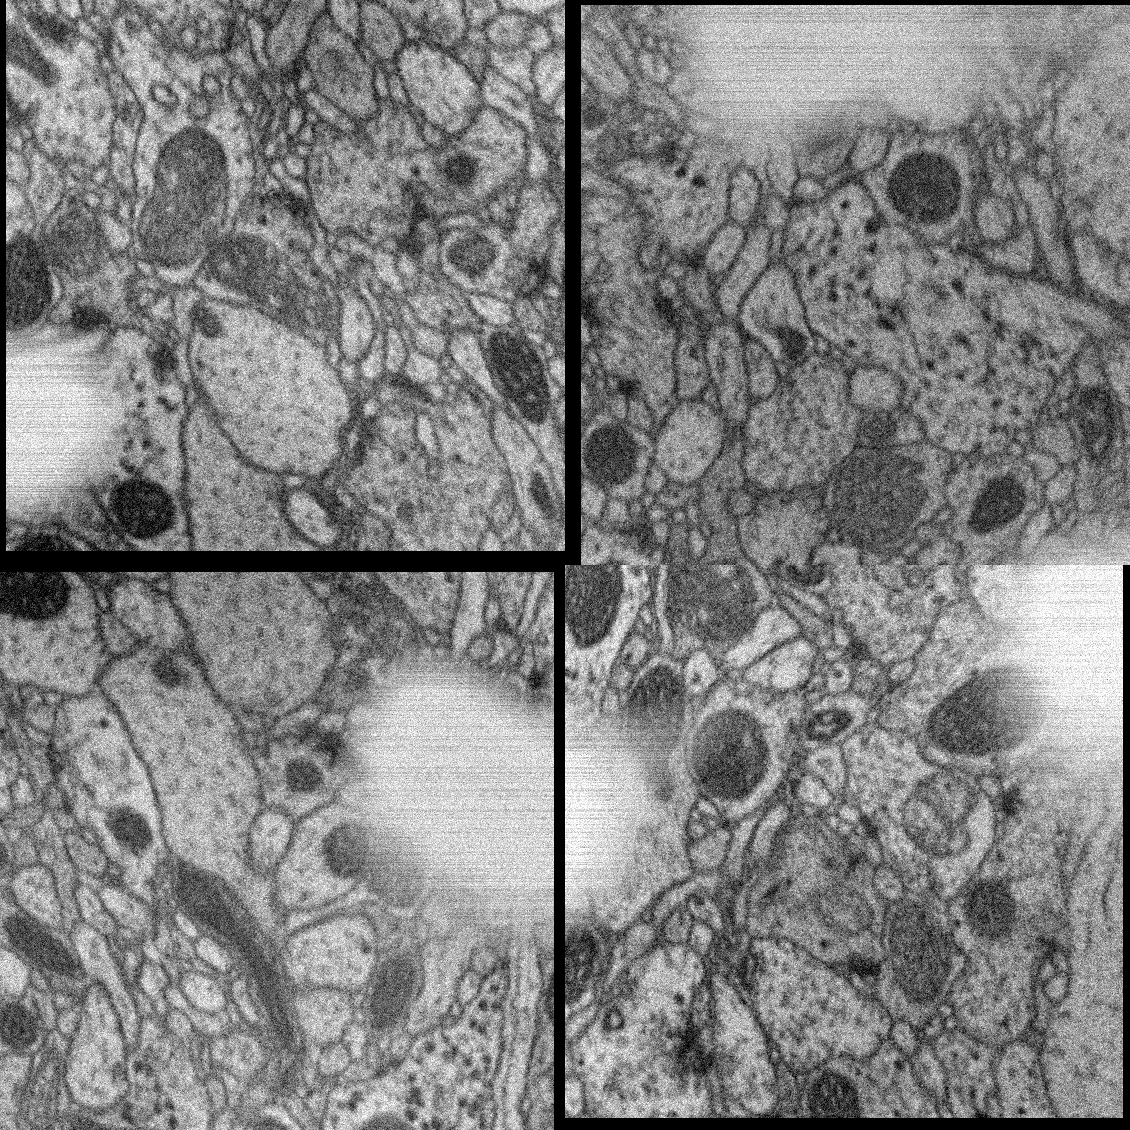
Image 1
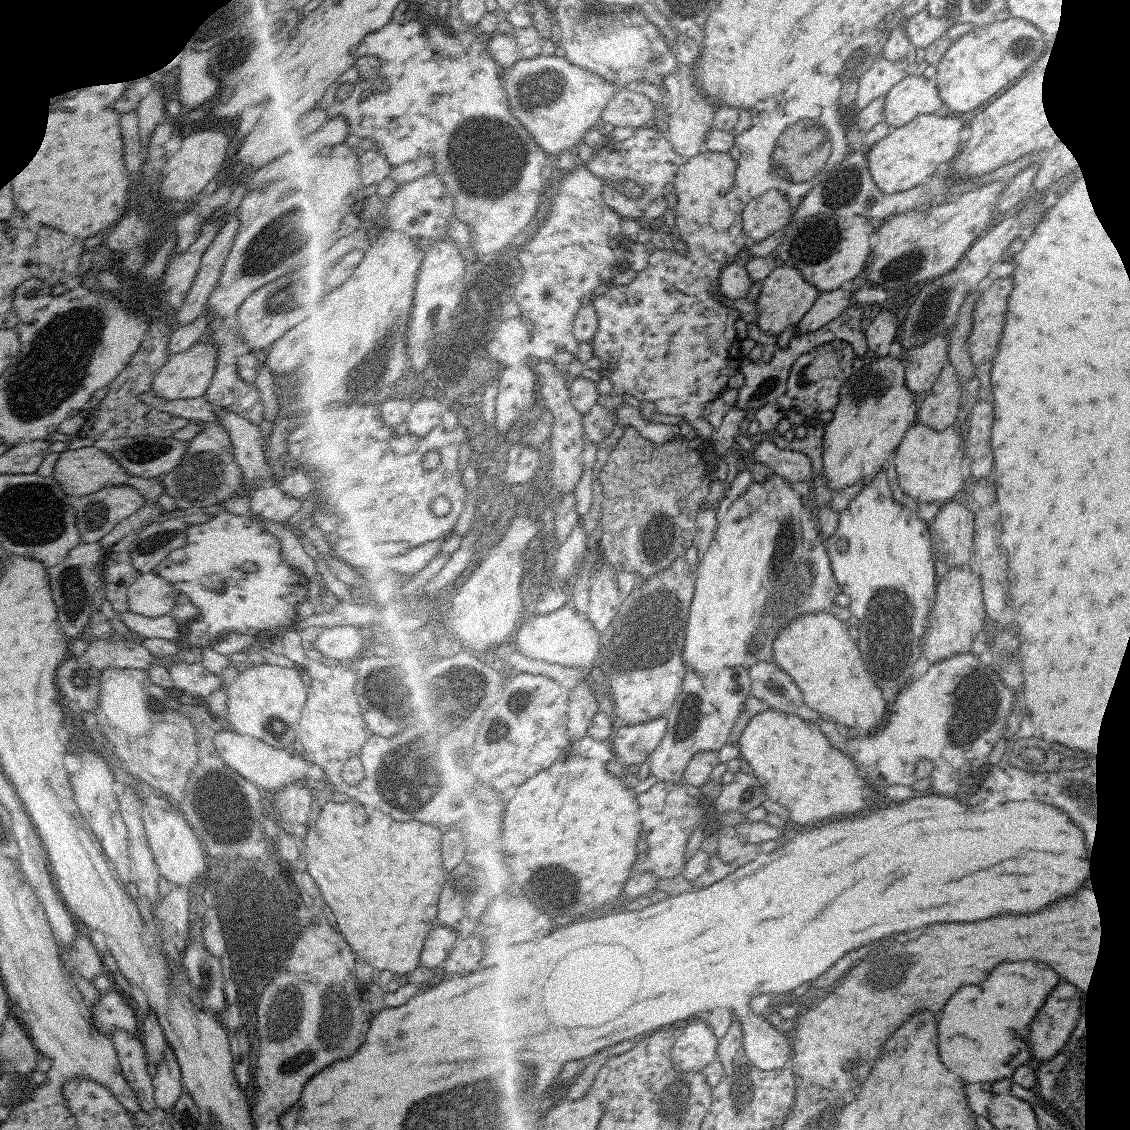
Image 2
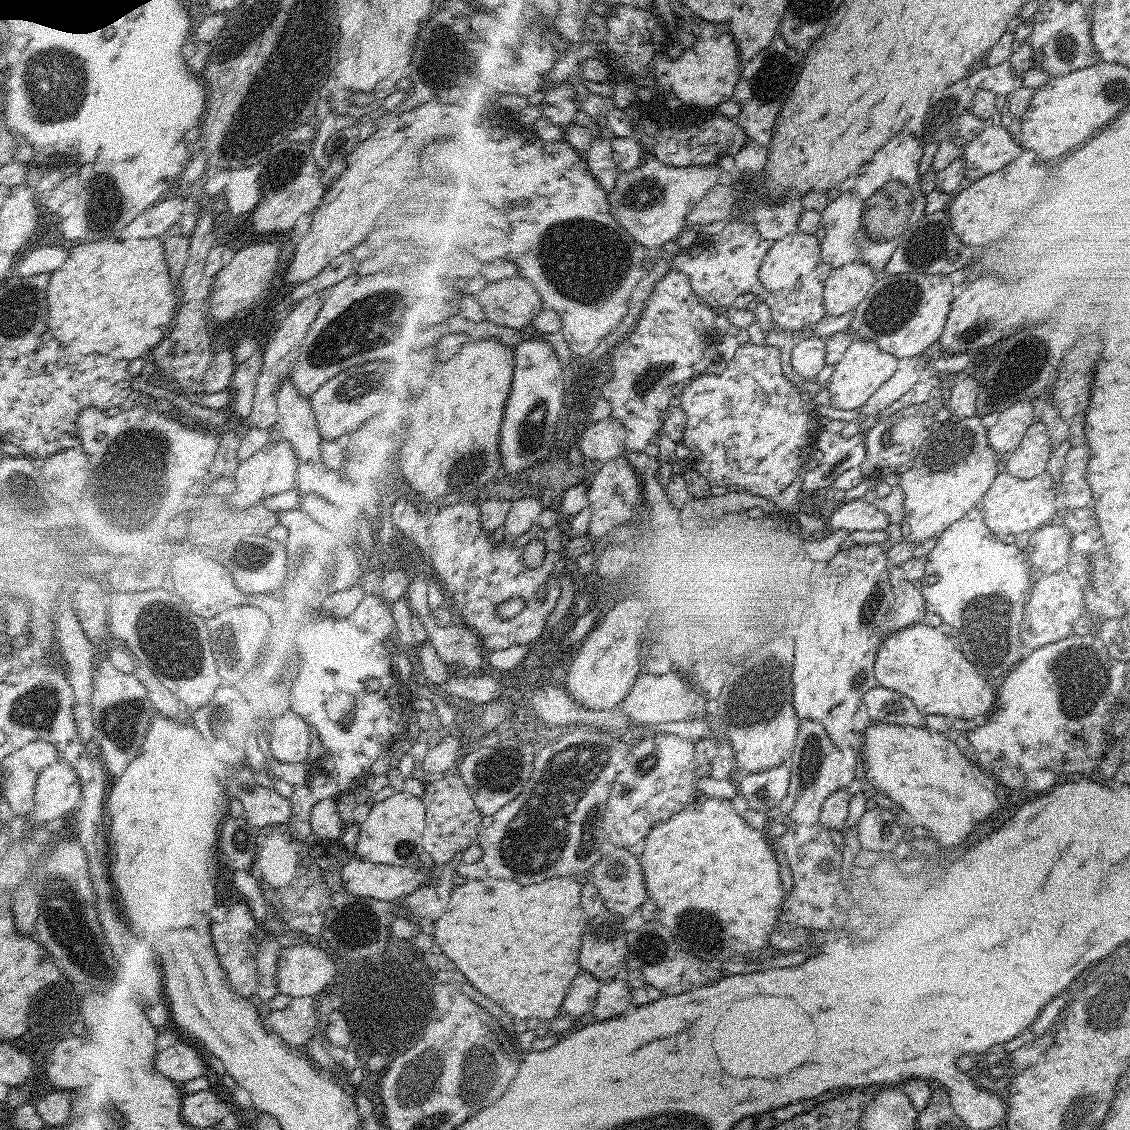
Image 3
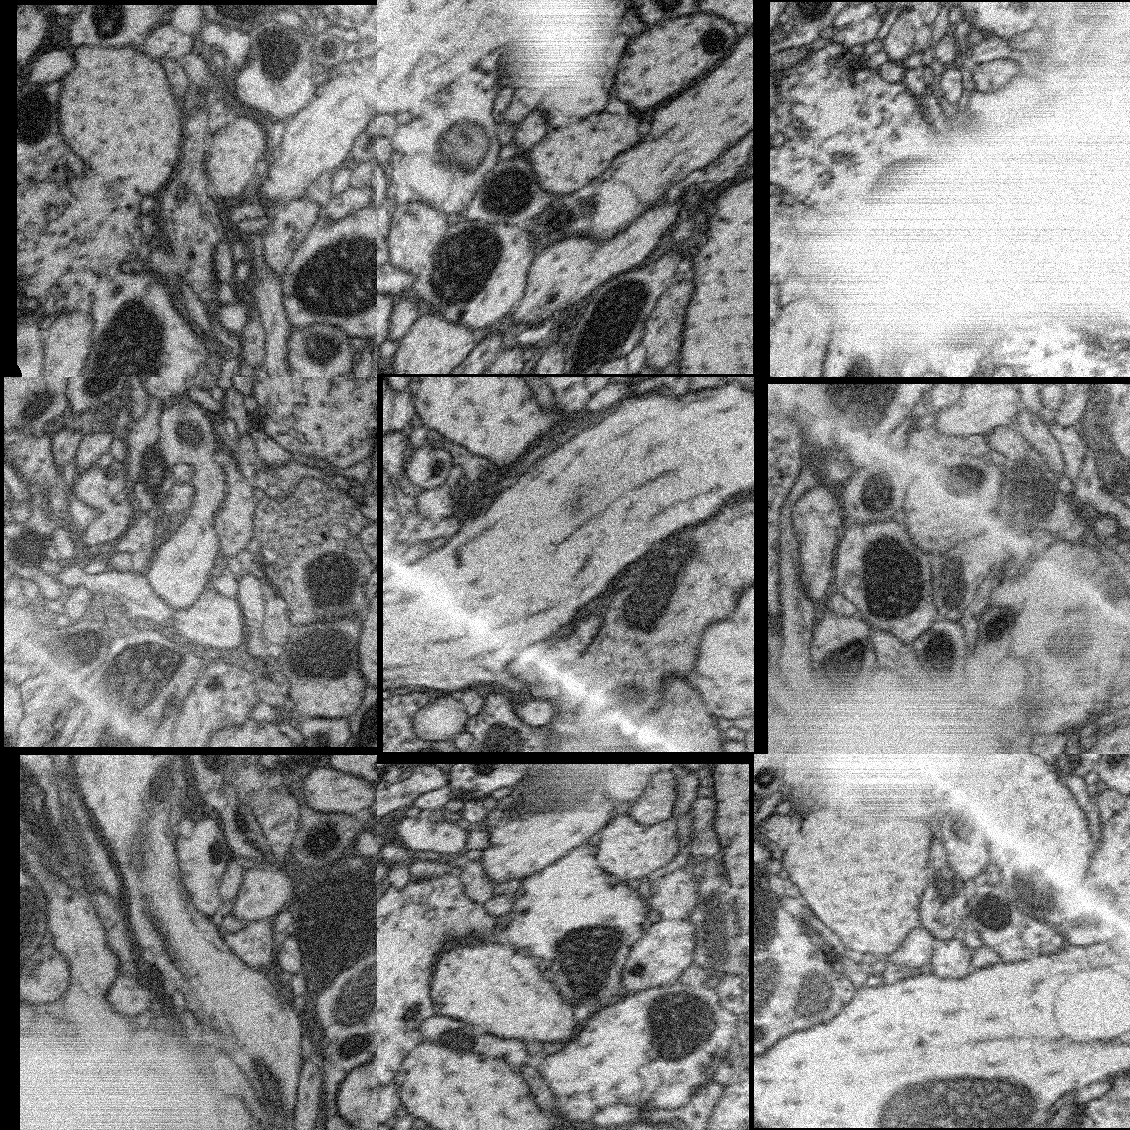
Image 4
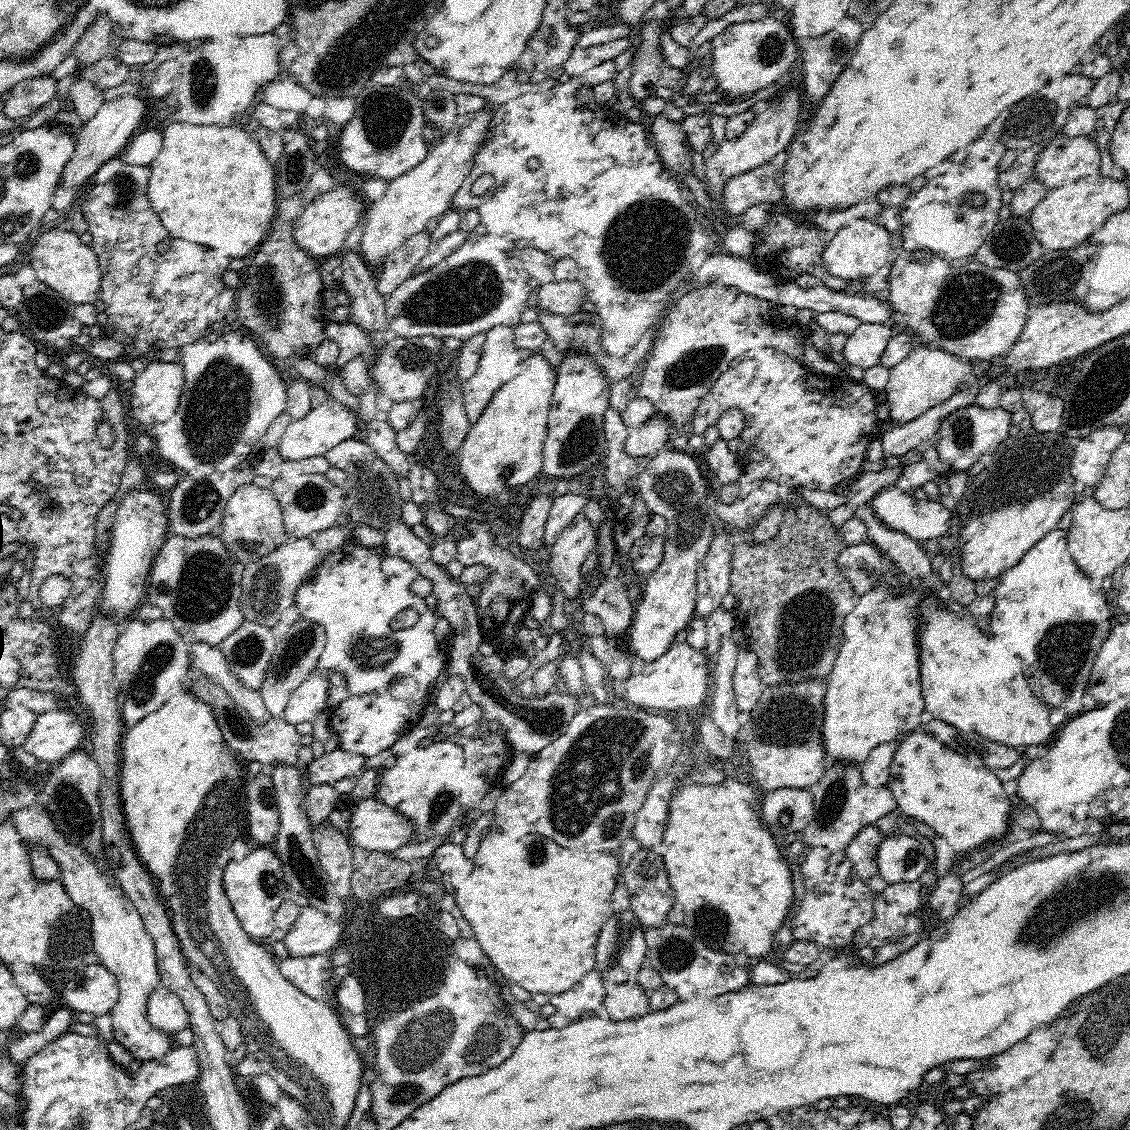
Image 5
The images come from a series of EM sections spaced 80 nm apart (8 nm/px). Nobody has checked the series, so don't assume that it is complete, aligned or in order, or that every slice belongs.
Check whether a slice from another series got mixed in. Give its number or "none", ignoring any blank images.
1

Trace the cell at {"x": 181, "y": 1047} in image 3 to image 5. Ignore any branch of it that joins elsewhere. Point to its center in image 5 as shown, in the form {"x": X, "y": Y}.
{"x": 166, "y": 1012}

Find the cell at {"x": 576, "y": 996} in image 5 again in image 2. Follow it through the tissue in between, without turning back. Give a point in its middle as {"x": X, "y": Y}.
{"x": 440, "y": 943}

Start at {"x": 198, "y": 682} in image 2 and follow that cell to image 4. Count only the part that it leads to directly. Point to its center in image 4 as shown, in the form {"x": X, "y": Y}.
{"x": 1045, "y": 751}

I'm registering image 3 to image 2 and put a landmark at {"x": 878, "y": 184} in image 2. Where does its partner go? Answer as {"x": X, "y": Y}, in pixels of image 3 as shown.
{"x": 966, "y": 236}

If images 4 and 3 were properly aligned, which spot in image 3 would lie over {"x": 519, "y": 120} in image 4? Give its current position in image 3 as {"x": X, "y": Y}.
{"x": 934, "y": 180}

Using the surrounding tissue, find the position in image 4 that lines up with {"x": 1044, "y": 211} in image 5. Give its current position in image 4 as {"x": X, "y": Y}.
{"x": 539, "y": 155}

